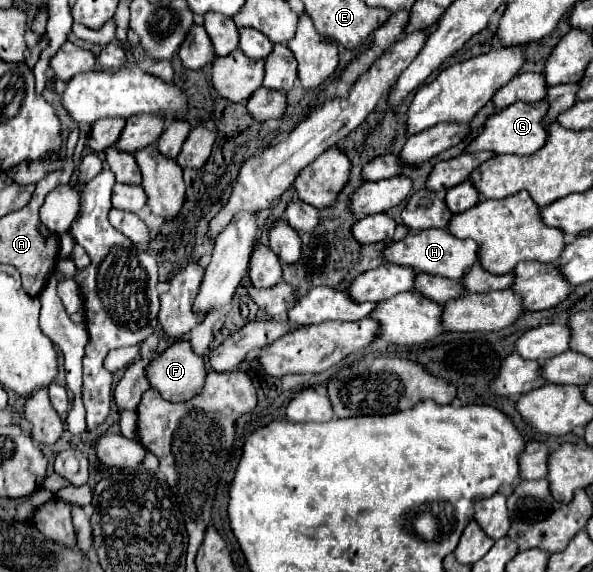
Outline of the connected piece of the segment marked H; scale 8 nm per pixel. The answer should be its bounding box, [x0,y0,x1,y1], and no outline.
[384,229,478,279]

